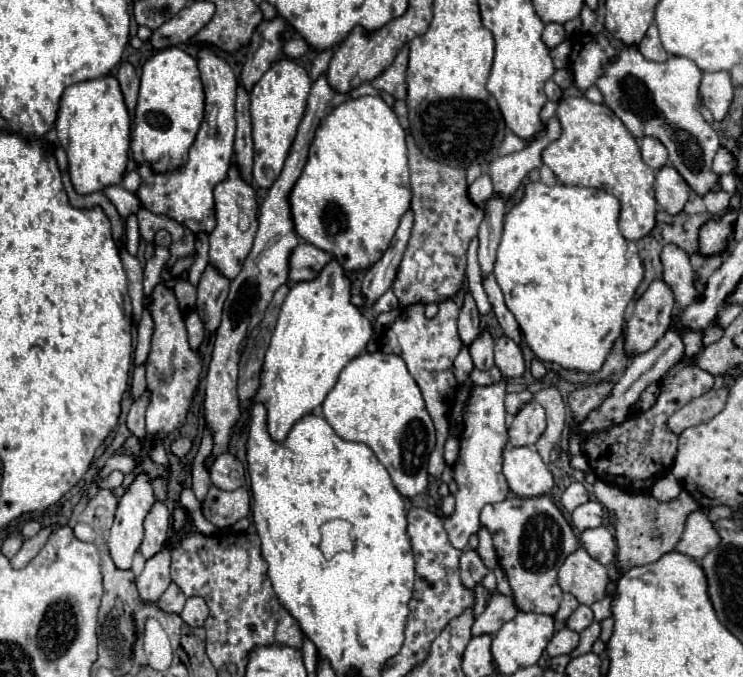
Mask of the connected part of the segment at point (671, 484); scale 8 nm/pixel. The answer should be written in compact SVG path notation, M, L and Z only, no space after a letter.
M665 472L659 478L655 478L651 488L649 488L649 494L653 498L657 498L659 502L673 500L673 498L677 498L679 492L681 492L681 484L677 482L677 478L671 472Z

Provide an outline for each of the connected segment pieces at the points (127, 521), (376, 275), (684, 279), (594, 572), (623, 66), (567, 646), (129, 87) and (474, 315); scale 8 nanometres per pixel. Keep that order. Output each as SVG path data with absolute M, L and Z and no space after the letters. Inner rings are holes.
M137 476L129 490L119 498L115 522L109 534L109 550L119 570L129 570L135 552L143 540L143 520L155 504L153 488L147 476Z
M409 210L401 218L401 224L395 232L395 238L391 240L391 246L387 248L383 258L377 264L373 264L373 268L369 268L365 272L365 278L363 278L363 284L361 284L361 296L365 298L363 310L371 310L373 304L391 288L395 274L397 274L397 268L401 264L403 250L409 242L411 226L413 226L413 212Z
M667 244L661 250L661 262L663 262L663 280L671 286L677 304L681 308L689 306L699 293L693 286L696 273L687 252L675 244Z
M585 548L575 550L567 556L559 568L559 586L563 592L573 594L581 604L591 606L605 596L609 578L607 568L593 560Z
M593 34L587 44L581 46L581 40L573 44L571 72L579 90L587 90L593 84L601 90L605 104L635 138L657 138L667 148L671 166L697 194L719 190L711 162L721 144L715 130L701 116L699 82L703 72L693 60L669 56L665 62L651 62L635 46L615 48L605 34ZM611 56L619 56L615 64L609 62Z
M561 628L559 632L555 632L551 642L547 644L547 654L551 658L561 654L571 654L577 648L577 644L579 644L579 634L569 628Z
M123 62L121 68L119 68L119 74L117 74L117 80L121 84L125 106L131 114L131 118L133 118L133 112L135 112L135 106L137 106L137 96L139 96L139 78L135 74L135 68L131 64Z
M467 294L461 314L459 314L459 338L465 346L471 346L477 340L479 332L481 332L479 312L477 312L477 306L475 306L471 294Z

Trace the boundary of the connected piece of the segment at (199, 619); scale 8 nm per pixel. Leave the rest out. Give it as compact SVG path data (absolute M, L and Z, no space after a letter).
M199 596L187 598L187 604L181 612L181 618L185 624L189 624L191 628L201 628L205 624L207 616L209 616L209 608L203 598L199 598Z

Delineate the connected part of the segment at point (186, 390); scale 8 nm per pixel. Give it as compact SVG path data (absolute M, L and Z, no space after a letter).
M157 284L157 288L153 290L153 302L151 302L149 310L155 320L155 334L153 334L151 352L147 358L147 388L151 390L151 402L147 408L145 442L149 442L155 432L165 438L171 430L183 426L193 392L199 384L199 374L201 374L201 358L197 352L193 352L189 348L185 322L177 308L173 290L165 288L163 284Z

